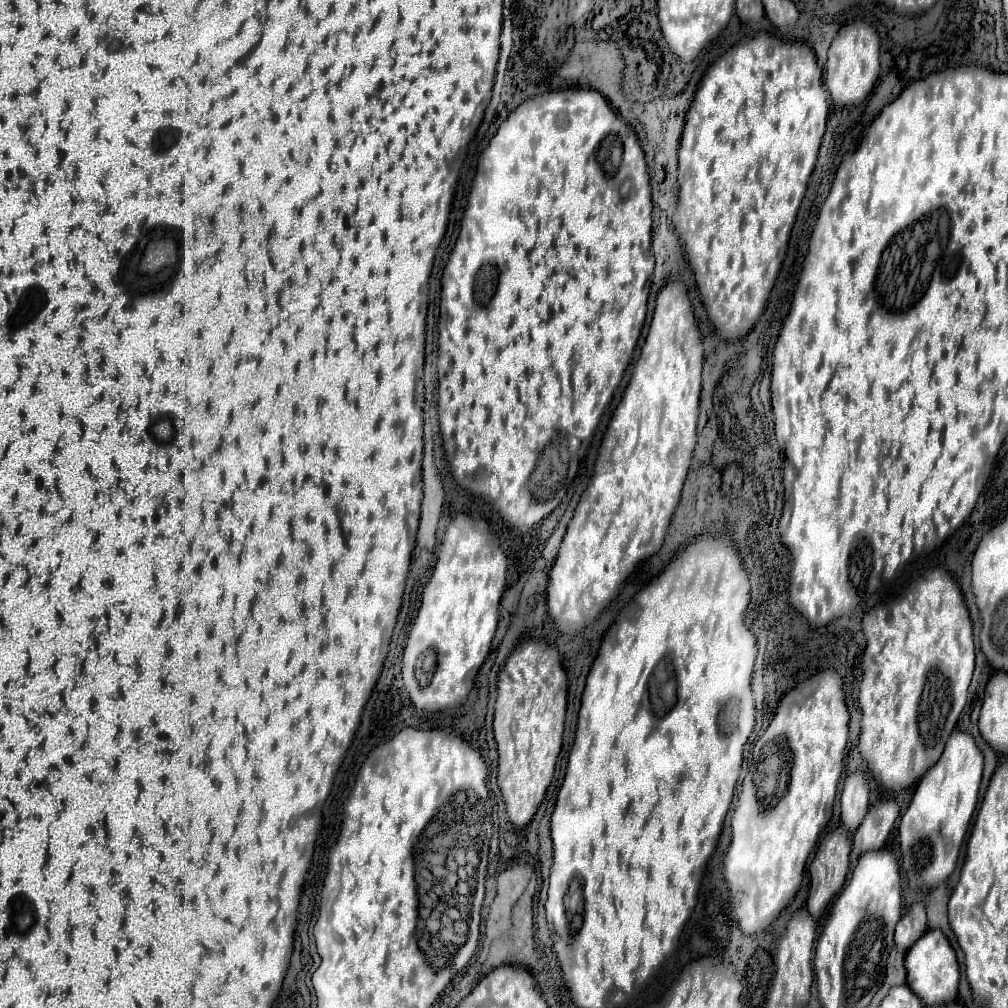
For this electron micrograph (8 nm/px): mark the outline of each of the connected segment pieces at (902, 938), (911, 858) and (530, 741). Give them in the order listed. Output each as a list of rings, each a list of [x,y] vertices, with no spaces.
[[[914,905],[908,913],[902,915],[902,919],[896,925],[896,933],[894,933],[894,943],[900,951],[908,951],[914,941],[924,933],[924,915],[922,915],[922,907]]]
[[[954,729],[938,763],[930,767],[930,771],[926,771],[926,775],[918,781],[910,807],[906,809],[898,827],[902,867],[912,889],[928,891],[940,885],[954,871],[960,845],[976,809],[980,779],[982,753],[976,749],[974,737],[966,731]]]
[[[538,639],[522,641],[500,667],[498,699],[494,709],[494,741],[498,747],[498,785],[506,801],[508,817],[514,827],[524,827],[532,819],[552,781],[556,757],[562,747],[564,713],[566,713],[566,683],[568,681],[560,663],[558,649]]]

